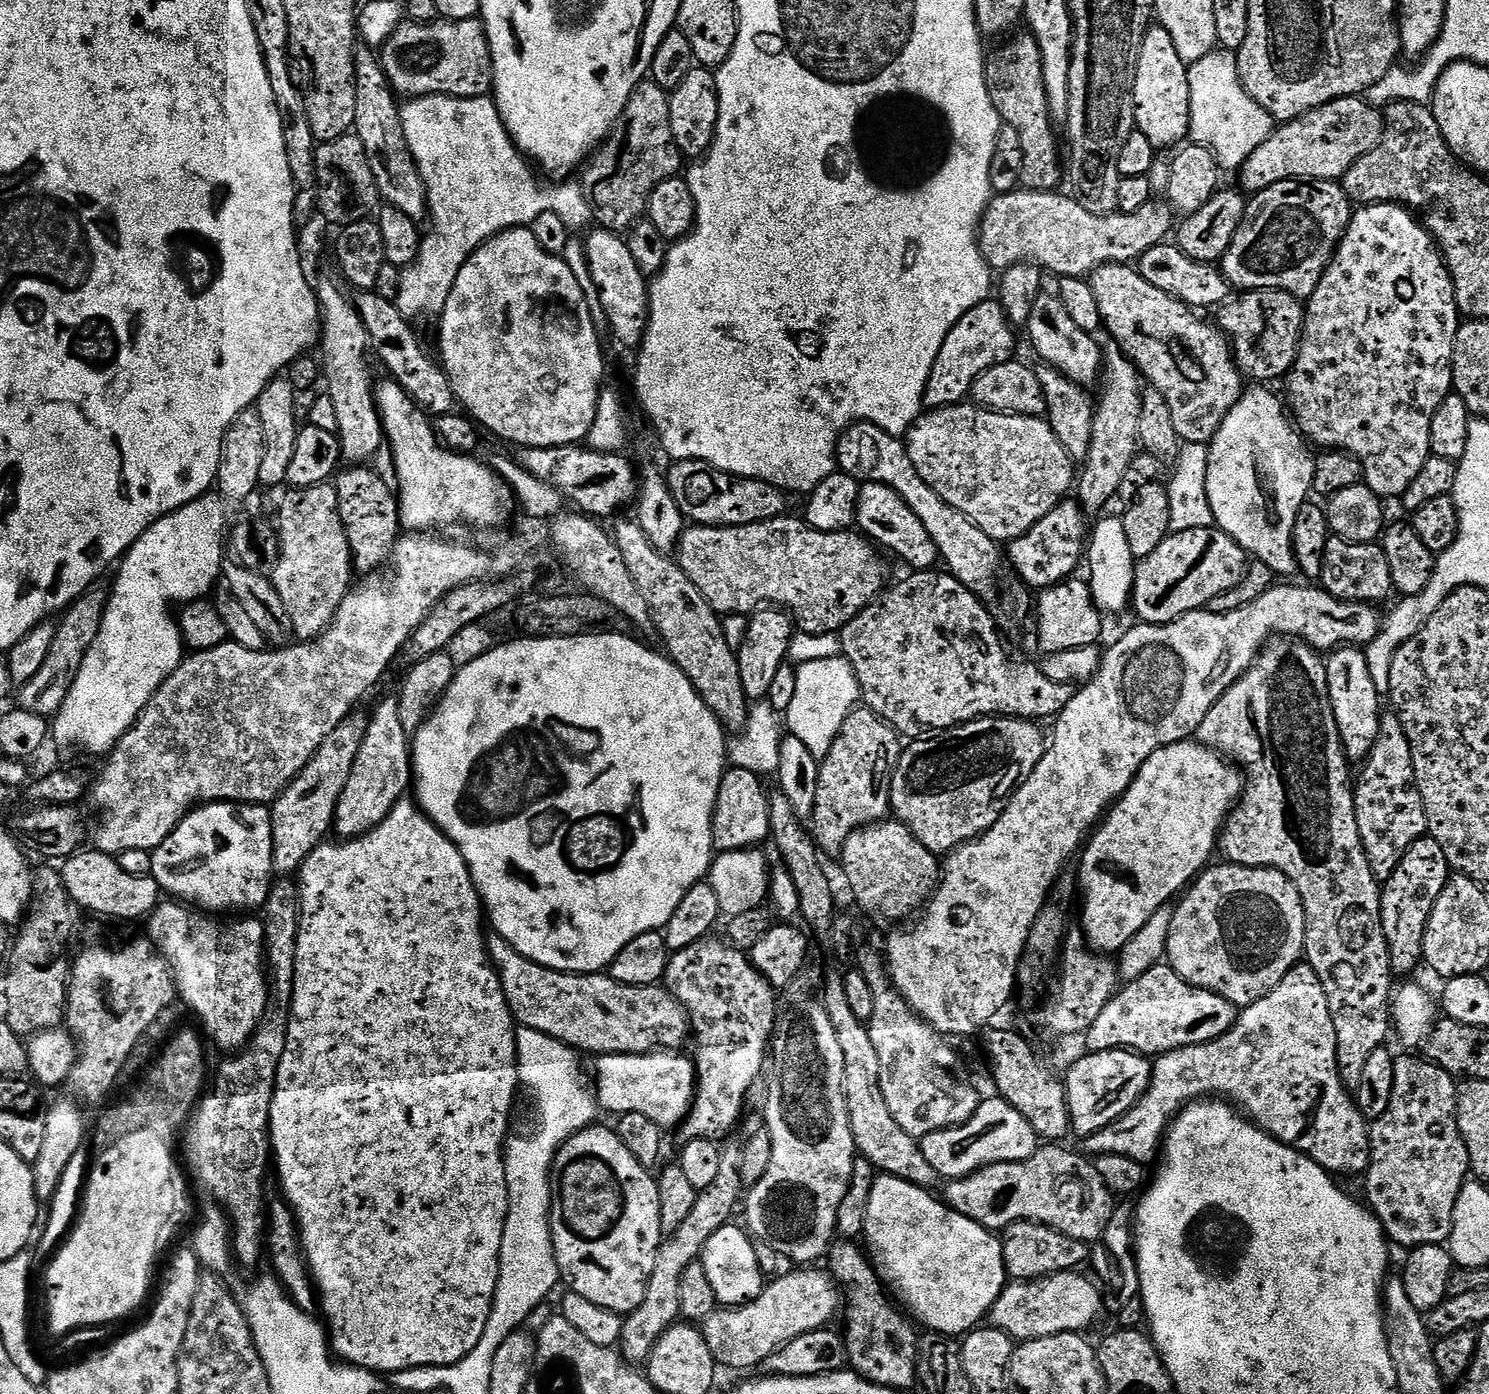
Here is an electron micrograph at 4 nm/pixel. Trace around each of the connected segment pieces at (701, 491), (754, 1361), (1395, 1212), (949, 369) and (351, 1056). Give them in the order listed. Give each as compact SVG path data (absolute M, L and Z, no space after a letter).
M677 460L671 466L673 468L667 469L666 472L668 489L674 502L678 502L678 510L684 515L685 521L691 522L693 525L706 528L737 528L766 522L785 515L785 493L775 484L767 484L765 480L745 480L743 476L732 476L729 472L719 472L701 460Z
M804 1266L799 1270L792 1270L796 1272L788 1272L785 1276L780 1276L776 1281L765 1283L763 1290L758 1294L758 1298L754 1298L749 1304L737 1304L735 1306L720 1306L717 1307L716 1311L711 1312L708 1317L706 1317L702 1322L702 1331L704 1337L706 1338L706 1342L710 1346L710 1350L714 1354L714 1358L716 1359L717 1365L723 1366L724 1364L728 1368L758 1368L763 1360L768 1358L770 1354L776 1352L784 1345L786 1342L790 1342L794 1338L798 1338L802 1334L806 1334L807 1332L813 1332L814 1330L818 1330L819 1328L823 1328L825 1326L831 1325L833 1322L832 1315L839 1313L842 1308L842 1292L838 1287L835 1280L832 1279L831 1275L827 1271L821 1270L819 1272L819 1267L816 1266Z
M1396 1056L1394 1094L1390 1094L1386 1114L1371 1121L1372 1157L1363 1177L1367 1207L1384 1227L1389 1241L1393 1245L1401 1244L1404 1250L1431 1244L1447 1245L1454 1222L1454 1202L1458 1202L1459 1191L1470 1176L1466 1142L1456 1121L1457 1081L1449 1072L1420 1056Z
M999 299L983 300L981 304L962 314L950 334L946 334L946 340L938 350L938 358L934 358L934 366L926 382L923 407L931 410L965 403L969 399L972 383L983 372L1013 359L1016 336L1012 332L1015 332L1014 326L1008 321Z
M404 798L404 799L401 799L401 801L400 801L400 803L399 803L399 804L396 804L396 805L395 805L395 806L394 806L394 807L393 807L393 808L392 808L392 809L391 809L391 810L390 810L390 814L386 814L386 818L385 818L385 819L384 819L384 820L383 820L383 822L382 822L382 823L381 823L381 824L379 824L379 825L378 825L378 826L377 826L377 828L375 828L375 829L374 829L374 830L370 830L370 831L369 831L369 832L367 832L367 834L366 834L366 835L364 835L364 836L358 836L358 837L356 837L356 839L354 839L354 840L344 840L344 841L343 841L343 842L336 842L336 843L340 843L340 844L328 844L328 843L329 843L329 842L321 842L321 843L320 843L320 844L319 844L319 845L317 845L317 846L316 846L316 848L315 848L315 849L313 849L313 851L312 851L312 852L311 852L311 853L309 853L309 855L308 855L308 856L307 856L307 857L306 857L306 858L305 858L305 860L304 860L304 862L303 862L303 864L302 864L302 865L301 865L301 867L300 867L300 869L299 869L299 871L298 871L298 877L300 877L300 880L299 880L299 879L298 879L298 903L299 903L299 905L300 905L300 929L299 929L299 930L298 930L298 942L297 942L297 943L296 943L296 975L295 975L295 976L293 976L293 978L292 978L292 994L291 994L291 997L290 997L290 1003L292 1003L292 1021L290 1021L290 1022L289 1022L289 1024L286 1024L286 1035L287 1035L287 1037L288 1037L288 1041L287 1041L287 1042L286 1042L286 1046L285 1046L285 1047L284 1047L284 1053L282 1053L282 1055L281 1055L281 1056L280 1056L280 1065L279 1065L279 1066L278 1066L278 1070L277 1070L277 1071L276 1071L276 1088L275 1088L275 1089L274 1089L274 1090L273 1090L273 1092L272 1092L272 1105L271 1105L271 1106L270 1106L270 1118L269 1118L269 1119L268 1119L268 1135L269 1135L269 1137L270 1137L270 1152L271 1152L271 1155L272 1155L272 1156L273 1156L273 1157L274 1157L274 1176L275 1176L275 1172L276 1172L276 1176L277 1176L277 1178L278 1178L278 1179L280 1179L280 1188L281 1188L281 1190L282 1190L282 1191L284 1191L284 1196L285 1196L285 1197L284 1197L284 1196L283 1196L283 1199L284 1199L284 1200L285 1200L285 1201L286 1201L286 1203L287 1203L287 1205L288 1205L288 1207L289 1207L289 1208L291 1208L291 1209L292 1209L292 1215L293 1215L293 1216L295 1216L295 1218L296 1218L296 1226L297 1226L297 1229L298 1229L298 1231L299 1231L299 1234L300 1234L300 1246L301 1246L301 1249L302 1249L302 1251L303 1251L303 1253L304 1253L304 1259L305 1259L305 1261L306 1261L306 1263L307 1263L307 1266L308 1266L308 1270L309 1270L309 1273L310 1273L310 1275L311 1275L311 1278L312 1278L312 1283L313 1283L313 1285L314 1285L314 1288L315 1288L315 1291L316 1291L316 1292L317 1292L317 1293L318 1293L318 1308L319 1308L319 1304L320 1304L320 1308L321 1308L321 1310L322 1310L322 1311L324 1311L324 1316L325 1316L325 1317L324 1317L324 1316L323 1316L323 1319L324 1319L324 1320L325 1320L325 1321L326 1321L326 1331L327 1331L327 1333L328 1333L328 1335L329 1335L329 1337L330 1337L330 1348L331 1348L331 1351L332 1351L332 1352L333 1352L333 1353L335 1353L335 1355L336 1355L336 1356L337 1356L337 1357L339 1357L339 1359L340 1359L340 1360L341 1360L341 1361L343 1361L343 1363L346 1363L346 1364L351 1364L351 1365L353 1365L353 1366L355 1366L355 1367L358 1367L358 1368L369 1368L369 1369L370 1369L370 1370L371 1370L371 1371L372 1371L372 1372L374 1372L374 1373L377 1373L377 1374L391 1374L391 1373L393 1373L393 1372L406 1372L406 1371L408 1371L408 1369L409 1369L409 1368L445 1368L445 1367L446 1367L446 1365L448 1365L448 1364L456 1364L456 1363L458 1363L458 1361L459 1361L459 1360L461 1360L461 1359L462 1359L462 1358L466 1358L466 1354L470 1354L470 1350L474 1350L474 1346L478 1346L478 1342L479 1342L479 1341L480 1341L480 1339L481 1339L481 1338L482 1338L482 1330L486 1330L486 1322L487 1322L487 1321L488 1321L488 1319L489 1319L489 1318L490 1318L490 1310L491 1310L491 1309L492 1309L492 1303L493 1303L493 1302L494 1302L494 1294L495 1294L495 1293L496 1293L496 1283L497 1283L497 1282L498 1282L498 1274L499 1274L499 1273L500 1273L500 1251L501 1251L501 1250L502 1250L502 1234L503 1234L503 1233L504 1233L504 1223L505 1223L505 1222L506 1222L506 1218L507 1218L507 1217L508 1217L508 1187L507 1187L507 1186L506 1186L506 1170L505 1170L505 1169L504 1169L504 1149L505 1149L505 1147L506 1147L506 1137L507 1137L507 1136L508 1136L508 1135L509 1135L509 1133L508 1133L508 1134L507 1134L507 1132L508 1132L508 1119L510 1119L510 1118L511 1118L511 1116L512 1116L512 1099L514 1099L514 1098L515 1098L515 1096L516 1096L516 1088L517 1088L517 1089L518 1089L518 1085L519 1085L519 1084L520 1084L520 1069L519 1069L519 1068L517 1068L517 1066L516 1066L516 1028L515 1028L515 1027L514 1027L514 1019L513 1019L513 1016L512 1016L512 1012L511 1012L511 1010L510 1010L510 1009L509 1009L509 1008L508 1008L508 1004L507 1004L507 1002L506 1002L506 1001L505 1001L505 1000L504 1000L504 994L503 994L503 990L502 990L502 989L501 989L501 988L500 988L500 979L498 979L498 977L497 977L497 976L496 976L496 970L495 970L495 968L493 968L493 967L492 967L492 965L491 965L491 963L490 963L490 961L489 961L489 958L488 958L488 946L487 946L487 943L486 943L486 932L483 932L483 928L484 928L484 924L485 924L485 921L484 921L484 920L483 920L483 919L482 919L482 901L481 901L481 899L480 899L480 893L479 893L479 892L477 892L477 891L476 891L476 883L474 883L474 881L472 881L472 875L471 875L471 874L470 874L470 870L469 870L469 869L468 869L468 867L467 867L467 866L466 866L466 862L465 862L465 861L464 861L464 859L463 859L463 858L462 858L462 854L461 854L461 853L460 853L460 851L459 851L459 850L458 850L458 846L457 846L457 845L456 845L456 844L455 844L455 842L454 842L454 841L453 841L453 840L451 840L451 838L449 838L449 837L448 837L448 836L447 836L447 835L446 835L446 834L445 834L445 832L444 832L444 831L443 831L443 830L442 830L442 829L440 829L440 827L438 827L438 826L437 826L437 824L435 824L435 822L434 822L434 821L433 821L433 820L431 820L431 818L429 818L429 817L428 817L428 816L425 816L425 815L424 815L424 813L423 813L423 811L422 811L422 809L421 809L421 807L420 807L420 805L419 805L419 803L416 803L416 802L413 802L413 801L412 801L412 800L411 800L411 799L409 799L409 800L410 800L410 801L408 801L408 798Z

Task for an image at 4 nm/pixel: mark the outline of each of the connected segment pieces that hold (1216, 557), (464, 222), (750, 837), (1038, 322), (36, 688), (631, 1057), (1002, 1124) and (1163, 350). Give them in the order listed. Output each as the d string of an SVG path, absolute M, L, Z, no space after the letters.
M1215 526L1186 530L1182 533L1171 533L1144 560L1139 561L1136 566L1136 577L1132 587L1131 611L1136 611L1136 620L1146 624L1169 624L1178 618L1182 618L1187 612L1199 612L1207 609L1208 603L1218 594L1226 594L1226 590L1234 590L1238 582L1242 582L1244 575L1248 573L1250 557L1230 534L1226 534Z
M418 96L409 99L400 113L410 154L428 191L428 211L432 220L432 233L421 239L420 253L415 262L400 274L395 303L409 322L416 322L419 316L439 317L446 306L446 298L450 298L450 290L454 290L458 270L462 270L464 263L498 233L531 226L547 212L558 214L572 234L583 233L593 223L592 207L579 183L543 184L536 177L537 169L510 138L496 109L495 99L488 96Z
M729 767L718 786L718 798L712 815L712 847L717 853L755 849L769 839L770 826L770 792L764 789L765 781L750 770Z
M1040 295L1038 301L1034 302L1034 310L1030 310L1026 331L1043 363L1057 368L1074 384L1089 386L1095 380L1097 383L1102 372L1102 351L1096 345L1097 337L1093 333L1078 330L1077 324L1070 319L1066 306L1062 306L1059 295Z
M93 586L82 593L59 617L54 642L50 642L50 654L46 654L46 662L40 667L38 674L34 674L34 678L30 678L30 682L26 682L19 689L19 707L23 711L52 718L62 706L62 702L66 702L66 694L70 694L70 686L74 686L74 678L78 678L82 658L86 658L86 650L90 650L94 638L98 638L98 630L104 617L104 605L110 595L107 587L100 587Z
M676 1050L601 1055L595 1061L596 1080L594 1076L599 1107L603 1111L605 1108L608 1112L616 1112L615 1114L642 1114L664 1130L668 1130L671 1124L679 1125L687 1115L696 1094L695 1065L689 1057L687 1060L679 1055L682 1054Z
M993 1098L981 1099L977 1103L976 1111L964 1124L926 1134L919 1137L918 1143L926 1162L934 1166L937 1177L950 1181L961 1180L971 1172L991 1164L1005 1164L1030 1158L1038 1147L1038 1137L1030 1122L1026 1122L1026 1118L1022 1118L1022 1114L1014 1110L1014 1106L1002 1099Z
M1103 264L1087 281L1104 319L1103 331L1112 335L1113 345L1135 364L1141 377L1166 398L1181 441L1207 445L1246 388L1229 337L1215 323L1199 320L1184 301L1150 286L1135 267Z

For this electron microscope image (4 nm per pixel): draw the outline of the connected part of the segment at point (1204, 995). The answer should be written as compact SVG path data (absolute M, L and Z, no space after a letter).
M1161 962L1136 981L1125 983L1112 1000L1106 1002L1106 1010L1098 1014L1094 1026L1083 1033L1082 1041L1088 1052L1119 1048L1155 1058L1163 1052L1210 1042L1229 1032L1237 1019L1237 1005L1210 990L1187 984L1171 964Z

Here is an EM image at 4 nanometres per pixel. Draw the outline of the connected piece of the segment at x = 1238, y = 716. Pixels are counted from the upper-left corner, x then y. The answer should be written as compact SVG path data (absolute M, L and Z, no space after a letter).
M1276 638L1271 642L1264 645L1264 651L1257 656L1256 661L1252 663L1252 667L1247 672L1242 673L1238 678L1238 682L1234 682L1226 691L1222 694L1222 698L1218 698L1218 702L1214 702L1214 706L1206 714L1206 718L1202 718L1202 722L1196 727L1194 733L1195 739L1199 743L1205 744L1207 748L1211 748L1213 752L1220 753L1221 756L1227 758L1233 765L1239 766L1242 769L1243 775L1246 777L1246 787L1243 789L1242 795L1238 803L1231 809L1230 815L1227 820L1224 821L1223 829L1220 833L1220 839L1218 841L1218 852L1227 863L1237 864L1238 866L1246 866L1247 868L1273 868L1278 870L1282 874L1286 874L1286 878L1290 878L1290 882L1294 882L1294 886L1298 890L1298 894L1302 898L1302 906L1304 907L1304 955L1303 959L1312 967L1313 970L1318 974L1318 978L1322 982L1322 986L1326 990L1326 998L1328 999L1328 1005L1330 1006L1330 1018L1334 1018L1334 1034L1338 1034L1338 1066L1340 1067L1340 1076L1344 1080L1345 1085L1354 1086L1360 1081L1360 1075L1362 1069L1366 1067L1366 1062L1370 1058L1370 1054L1374 1054L1374 1050L1385 1047L1386 1041L1384 1039L1388 1036L1388 1028L1390 1032L1390 997L1394 992L1394 985L1392 986L1392 980L1394 980L1394 973L1391 968L1390 950L1387 946L1386 934L1383 933L1382 918L1380 917L1380 895L1381 885L1378 883L1375 874L1372 872L1370 862L1366 858L1366 850L1362 846L1362 838L1358 834L1358 822L1356 821L1356 798L1354 795L1353 785L1348 784L1348 767L1350 767L1350 761L1344 754L1344 744L1340 740L1338 734L1338 722L1334 722L1334 710L1332 709L1332 703L1330 702L1330 686L1328 685L1328 666L1325 657L1321 655L1317 649L1311 648L1308 644L1305 644L1303 640L1295 638Z

